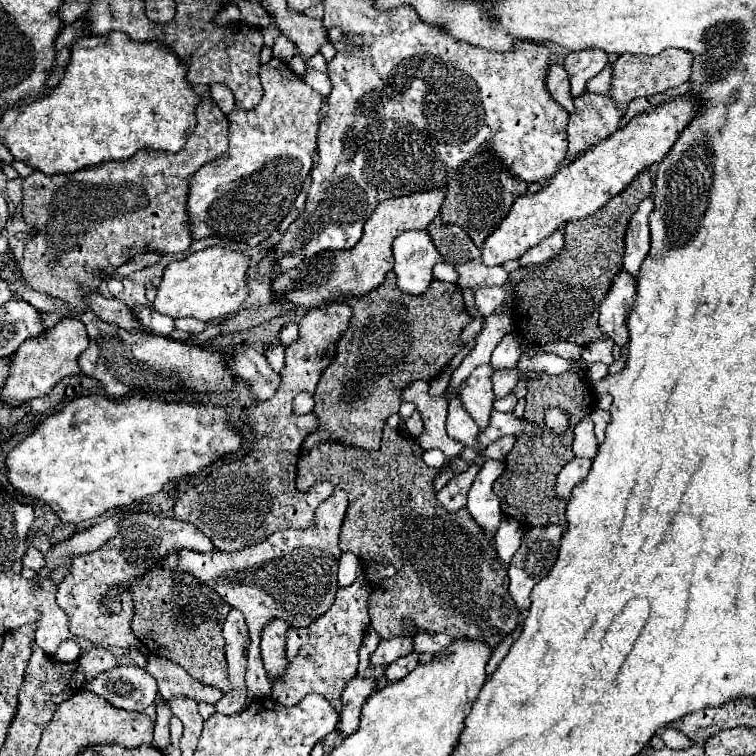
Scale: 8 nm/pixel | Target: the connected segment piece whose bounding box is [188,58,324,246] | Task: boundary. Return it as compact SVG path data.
M272 58L268 64L260 66L260 80L264 96L256 110L234 108L228 116L230 120L230 148L218 160L208 162L190 178L188 194L188 214L192 226L192 238L222 238L232 242L244 242L248 246L258 246L264 242L288 214L296 196L302 190L304 180L312 170L312 152L317 147L317 132L324 98L315 92L303 78L288 68L286 62Z

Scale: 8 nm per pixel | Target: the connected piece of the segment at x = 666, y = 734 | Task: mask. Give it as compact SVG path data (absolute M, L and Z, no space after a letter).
M671 728L664 729L661 733L661 738L665 739L665 744L670 745L669 748L672 748L673 750L685 749L686 746L690 746L690 744L692 744L692 740L690 740L690 738L686 738L684 734L680 734L679 730Z

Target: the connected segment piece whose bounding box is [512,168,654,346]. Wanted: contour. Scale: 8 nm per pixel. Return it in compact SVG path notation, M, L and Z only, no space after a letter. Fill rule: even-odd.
M650 168L642 170L636 180L632 180L620 194L610 198L600 210L566 224L564 250L544 272L534 272L514 286L518 298L512 306L512 324L520 338L536 346L560 340L586 346L604 338L598 328L598 306L606 298L612 278L616 278L622 268L628 222L638 204L650 196L652 188L654 182Z

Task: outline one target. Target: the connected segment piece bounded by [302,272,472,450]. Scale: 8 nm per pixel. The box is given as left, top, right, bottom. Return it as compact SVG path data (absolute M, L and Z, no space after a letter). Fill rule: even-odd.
M388 272L386 280L376 290L370 290L368 294L364 294L364 298L346 298L344 304L348 304L352 308L352 318L350 318L348 330L342 334L342 338L338 342L338 348L336 348L336 358L332 360L332 364L320 376L318 388L314 392L314 398L316 398L314 414L320 420L320 430L308 436L308 440L302 444L302 450L314 448L316 442L324 442L324 438L326 440L338 440L338 442L344 442L344 444L350 444L350 446L360 446L364 450L378 450L380 440L382 440L384 422L392 414L398 414L398 408L400 408L400 402L402 402L400 400L400 390L414 380L432 380L436 374L440 374L440 370L460 350L458 348L460 330L472 320L468 316L466 308L464 308L462 290L456 284L432 280L430 288L424 294L412 296L412 294L404 294L396 286L394 272ZM392 302L406 304L406 308L408 308L406 314L392 312L390 310ZM346 382L358 382L364 388L366 398L344 402L342 400L342 392L344 392L342 388L344 388Z

